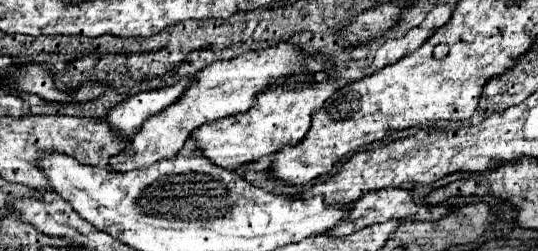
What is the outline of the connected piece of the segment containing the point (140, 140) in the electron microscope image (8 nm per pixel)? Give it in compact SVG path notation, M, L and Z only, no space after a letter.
M281 42L277 46L257 50L257 52L245 52L233 60L227 62L215 62L201 72L195 74L195 80L191 86L179 96L177 102L173 102L169 108L161 110L157 116L151 116L143 128L135 134L129 148L125 148L121 154L113 156L111 168L117 172L129 172L139 166L151 166L153 162L161 158L173 158L183 148L185 140L191 136L191 132L207 122L221 120L239 112L247 112L255 100L255 96L263 90L267 90L271 84L281 82L287 72L301 68L299 60L307 58L303 52L297 50L297 46Z

